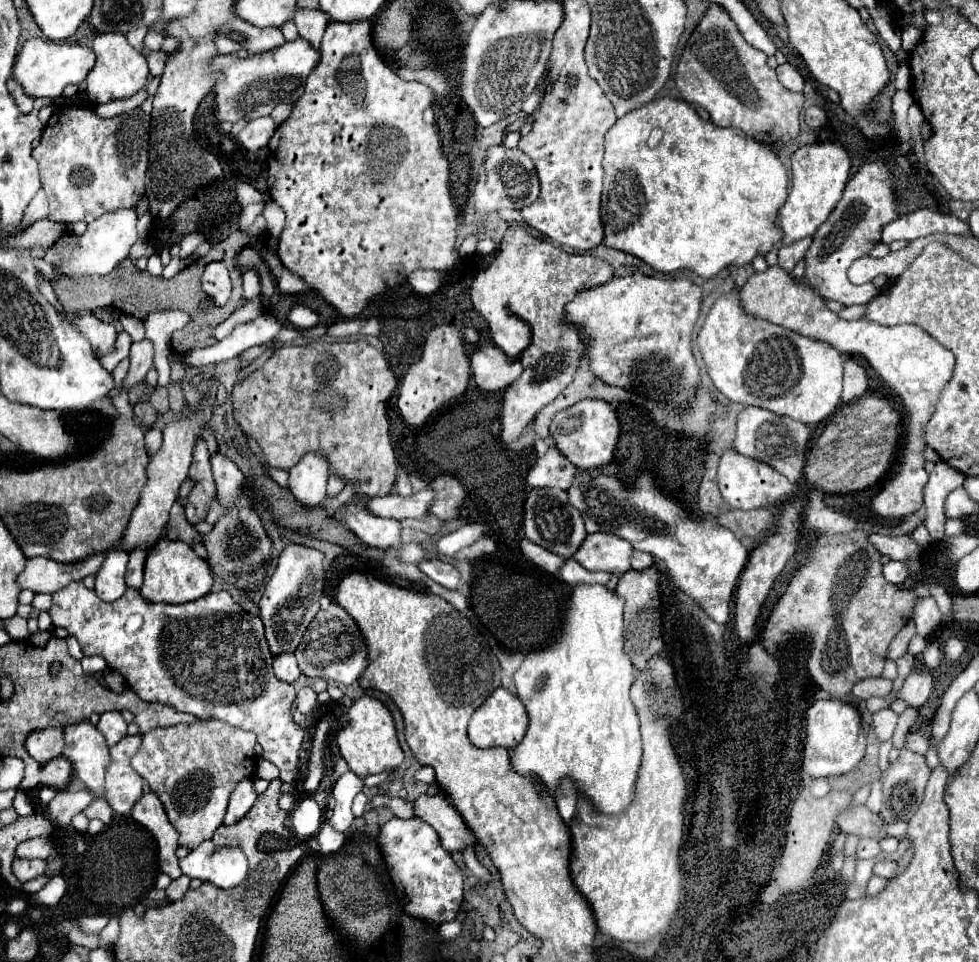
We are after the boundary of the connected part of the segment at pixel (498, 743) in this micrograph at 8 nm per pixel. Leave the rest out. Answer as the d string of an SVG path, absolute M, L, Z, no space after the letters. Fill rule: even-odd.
M498 687L472 715L470 725L468 725L468 735L470 741L476 747L506 747L506 749L514 749L514 745L518 745L518 741L522 741L524 731L528 725L528 717L526 717L526 709L522 705L522 701L518 699L518 695L510 693L504 687Z

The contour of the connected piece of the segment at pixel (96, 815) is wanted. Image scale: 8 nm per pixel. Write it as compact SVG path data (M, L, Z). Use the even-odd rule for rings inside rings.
M94 799L94 803L84 809L84 813L90 819L102 819L102 821L108 821L108 823L112 821L112 809L106 803L106 799Z

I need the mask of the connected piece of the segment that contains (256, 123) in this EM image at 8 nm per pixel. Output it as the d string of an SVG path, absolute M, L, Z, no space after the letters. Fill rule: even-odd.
M271 116L260 117L250 121L238 135L238 141L248 149L248 151L258 151L268 145L270 137L274 135L276 123Z

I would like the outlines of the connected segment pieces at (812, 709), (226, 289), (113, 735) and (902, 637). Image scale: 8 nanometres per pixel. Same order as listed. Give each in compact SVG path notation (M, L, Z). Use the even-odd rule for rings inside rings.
M840 699L814 700L807 710L806 716L806 745L802 771L812 777L832 777L852 771L866 751L866 735L862 729L860 711Z
M208 263L202 273L202 291L212 299L214 305L228 301L232 285L228 279L228 269L224 263Z
M108 711L108 713L102 713L100 715L100 721L98 721L98 725L96 725L100 731L102 731L102 735L106 737L106 743L112 747L112 745L116 745L122 737L126 737L128 735L128 725L126 725L126 721L122 719L122 715L118 713L118 711Z
M908 621L906 623L906 627L902 627L900 629L900 633L894 637L894 641L890 643L890 649L888 649L888 659L898 659L898 657L902 657L904 653L906 653L906 649L908 649L908 641L910 641L910 637L916 633L916 627L914 627L914 623L912 621Z

